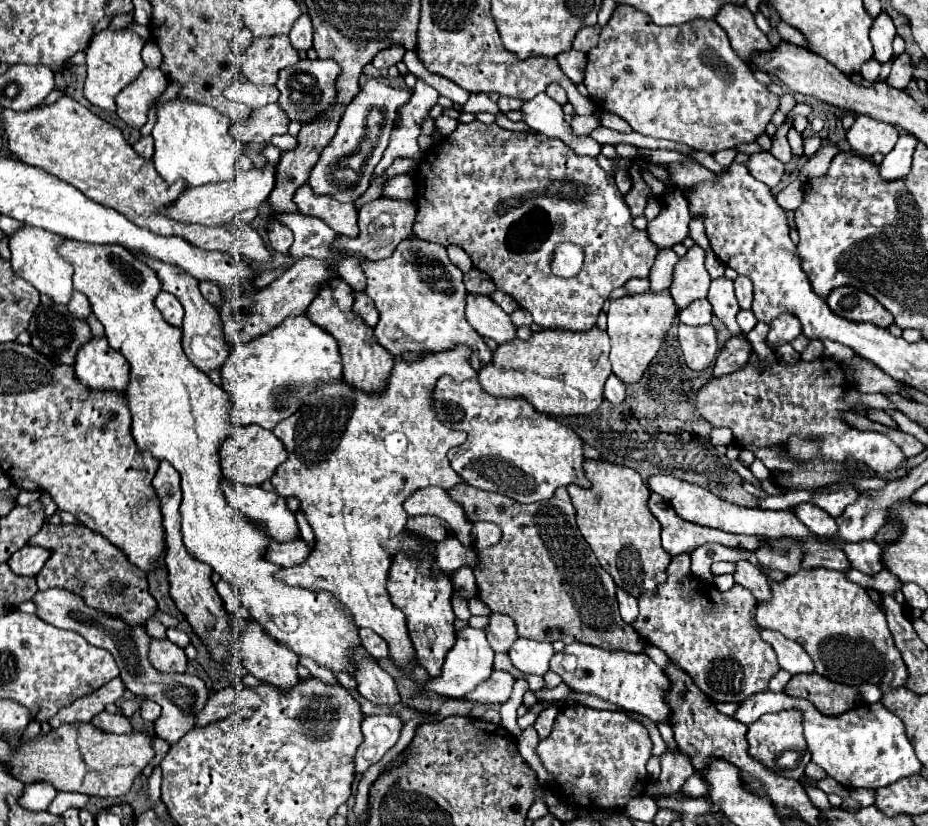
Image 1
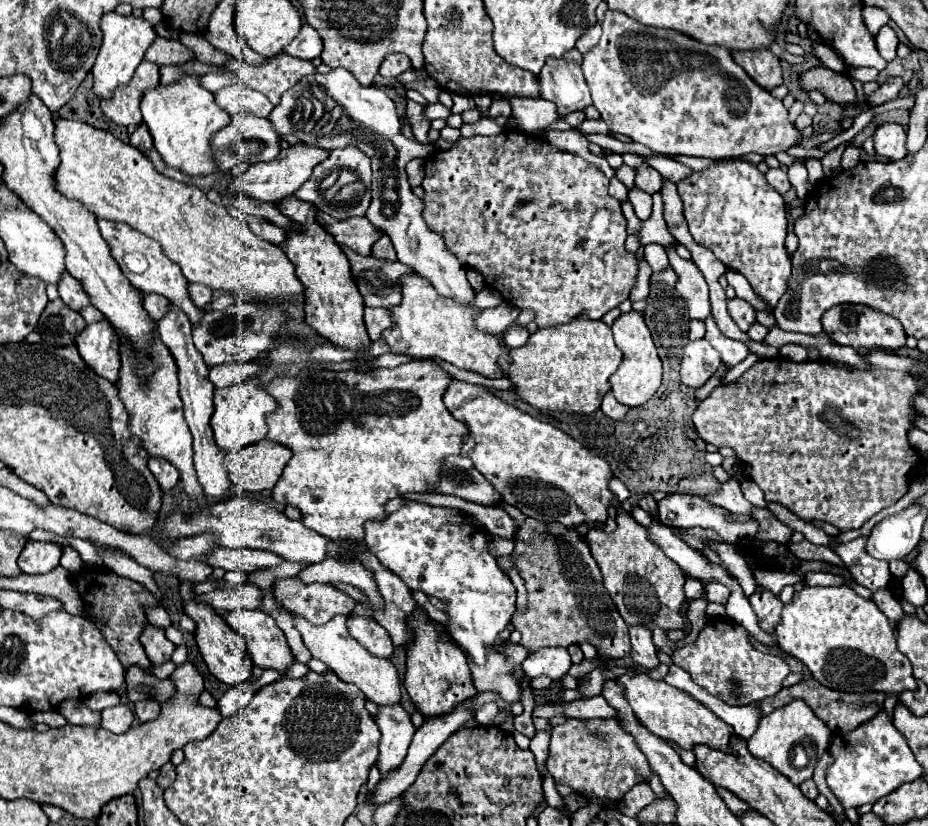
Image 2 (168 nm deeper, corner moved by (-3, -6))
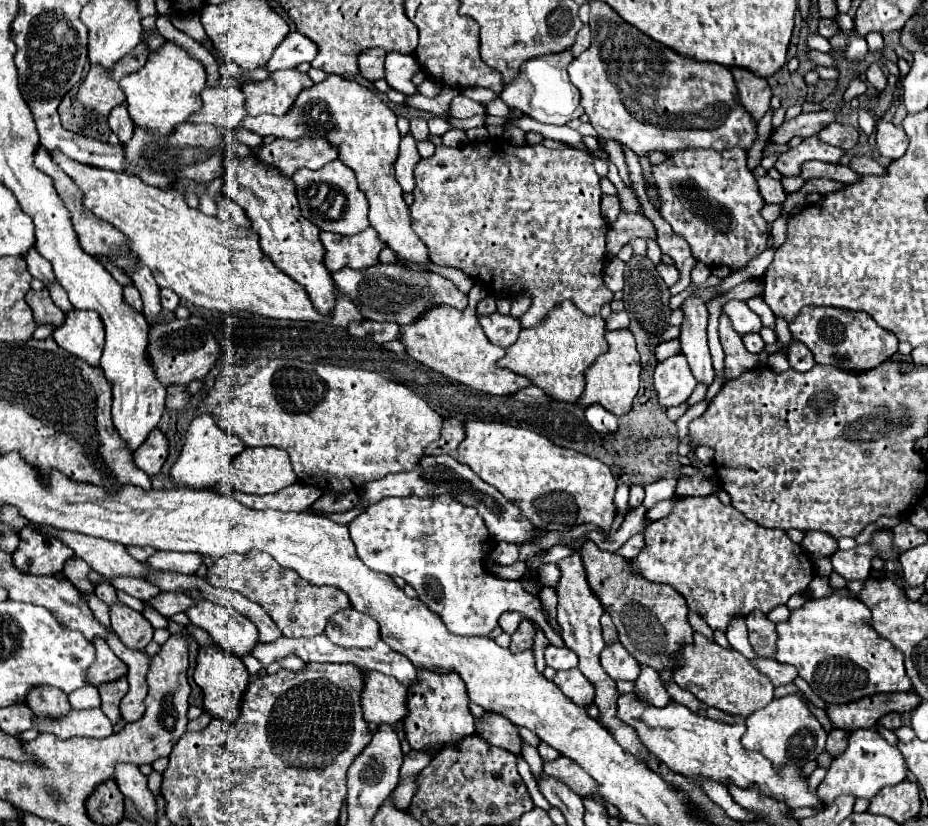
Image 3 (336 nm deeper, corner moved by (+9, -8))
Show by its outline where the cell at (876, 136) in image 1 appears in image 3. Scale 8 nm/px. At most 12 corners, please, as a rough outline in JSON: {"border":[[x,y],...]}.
{"border":[[878,123],[878,151],[900,159],[908,137],[900,125]]}

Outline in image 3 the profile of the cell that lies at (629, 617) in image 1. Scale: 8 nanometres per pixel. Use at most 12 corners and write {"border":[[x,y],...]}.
{"border":[[642,665],[634,691],[640,701],[672,703],[658,673]]}

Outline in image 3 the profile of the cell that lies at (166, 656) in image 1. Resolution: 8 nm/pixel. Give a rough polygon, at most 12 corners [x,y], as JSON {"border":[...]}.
{"border":[[120,601],[110,605],[110,623],[122,643],[142,651],[152,625]]}

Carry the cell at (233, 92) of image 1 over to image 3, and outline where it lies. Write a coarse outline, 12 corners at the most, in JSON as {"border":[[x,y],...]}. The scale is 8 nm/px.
{"border":[[206,87],[188,123],[232,131],[246,117],[244,93]]}

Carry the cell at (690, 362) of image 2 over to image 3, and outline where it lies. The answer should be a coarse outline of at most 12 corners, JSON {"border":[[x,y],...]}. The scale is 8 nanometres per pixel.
{"border":[[682,353],[652,377],[660,409],[686,403],[696,389]]}

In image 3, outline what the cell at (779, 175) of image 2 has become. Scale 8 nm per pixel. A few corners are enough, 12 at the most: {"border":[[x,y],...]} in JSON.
{"border":[[758,177],[764,203],[784,203],[780,181]]}

